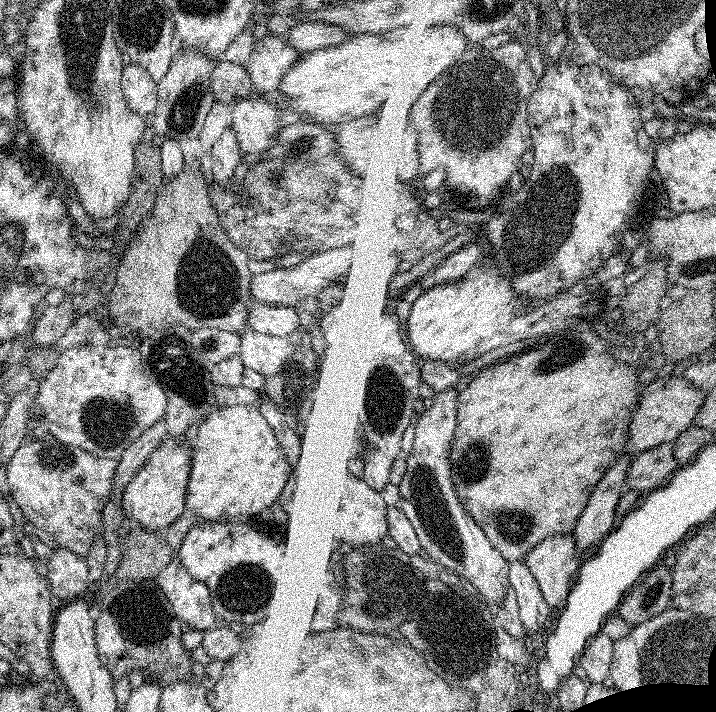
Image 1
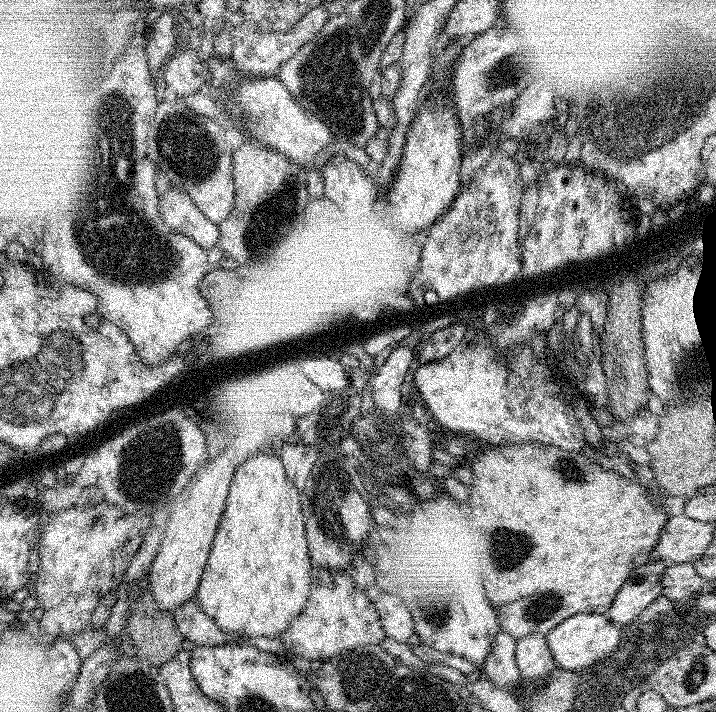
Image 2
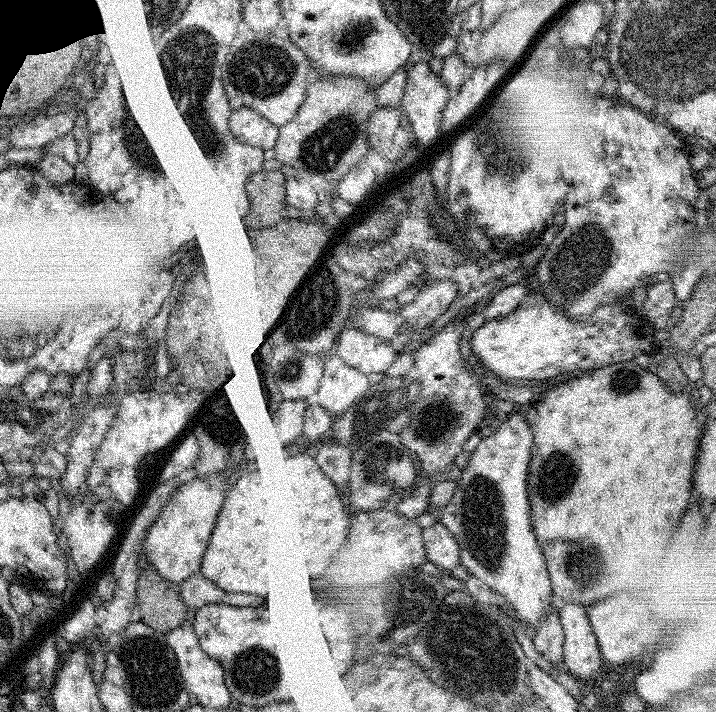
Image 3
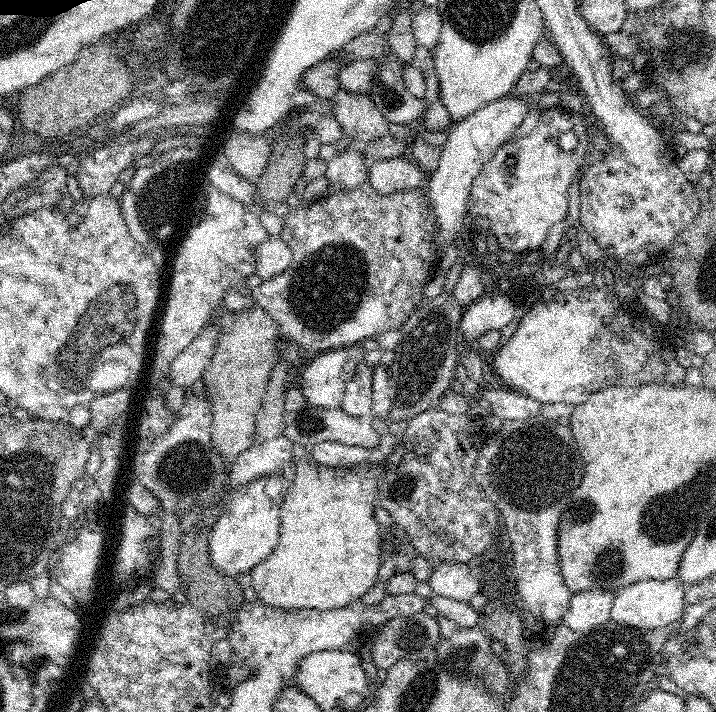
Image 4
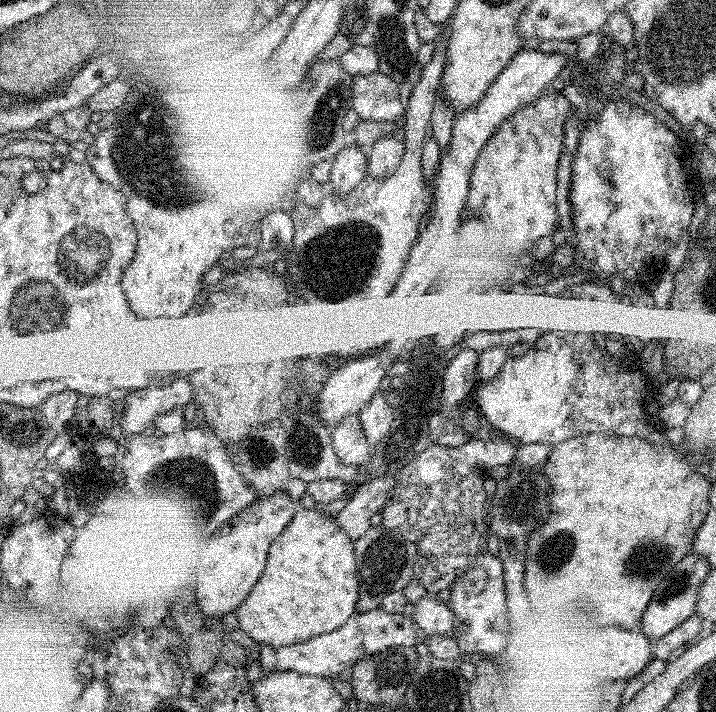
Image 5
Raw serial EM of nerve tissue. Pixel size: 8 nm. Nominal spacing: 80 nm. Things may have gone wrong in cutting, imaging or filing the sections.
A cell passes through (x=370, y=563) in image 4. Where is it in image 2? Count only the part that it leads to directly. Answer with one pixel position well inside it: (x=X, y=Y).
(x=262, y=555)

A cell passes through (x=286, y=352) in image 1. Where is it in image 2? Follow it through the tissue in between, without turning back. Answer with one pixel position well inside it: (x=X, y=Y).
(x=304, y=394)

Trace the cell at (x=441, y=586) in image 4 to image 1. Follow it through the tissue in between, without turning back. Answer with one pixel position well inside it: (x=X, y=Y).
(x=404, y=535)

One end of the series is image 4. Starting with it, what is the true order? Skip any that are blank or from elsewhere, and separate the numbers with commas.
4, 5, 2, 3, 1

